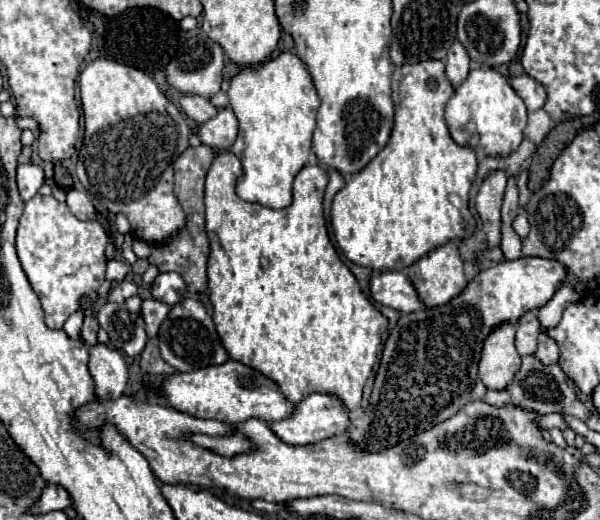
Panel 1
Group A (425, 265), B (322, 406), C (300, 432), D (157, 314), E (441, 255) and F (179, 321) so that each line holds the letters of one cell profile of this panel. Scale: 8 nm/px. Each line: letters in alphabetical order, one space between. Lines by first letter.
A E
B C
D
F

